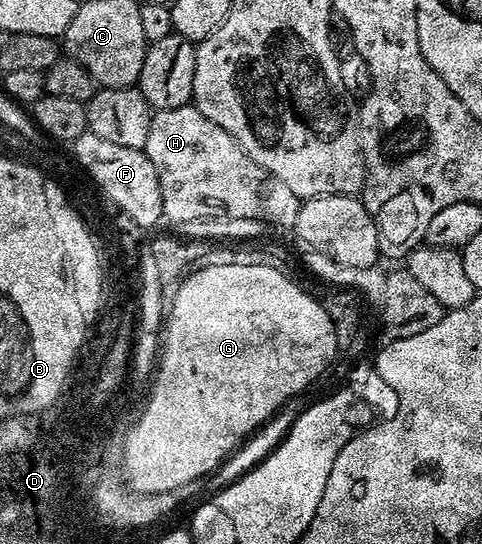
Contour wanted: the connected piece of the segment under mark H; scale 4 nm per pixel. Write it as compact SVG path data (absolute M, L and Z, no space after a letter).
M193 103L155 111L144 151L156 166L156 178L160 178L165 223L190 224L209 216L227 216L230 220L259 220L274 228L293 229L300 198L280 178L256 163L228 130L216 126L212 118L204 118Z

